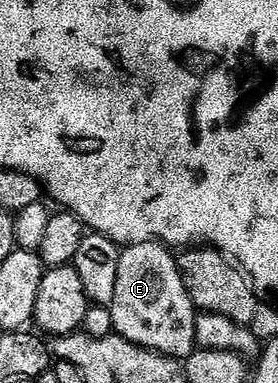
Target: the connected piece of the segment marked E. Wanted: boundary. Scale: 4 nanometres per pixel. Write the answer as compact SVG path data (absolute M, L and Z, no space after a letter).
M158 240L138 242L123 250L121 268L117 270L117 292L113 296L109 309L115 325L114 333L120 338L127 338L138 346L144 346L147 350L156 350L159 354L166 354L176 360L185 360L197 349L196 304L187 290L183 272L179 268L178 257L173 253L172 247Z

